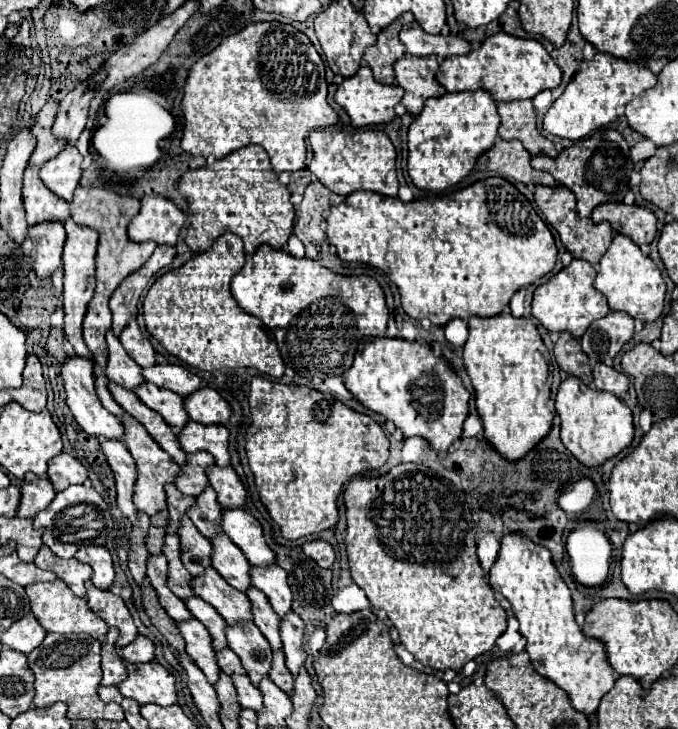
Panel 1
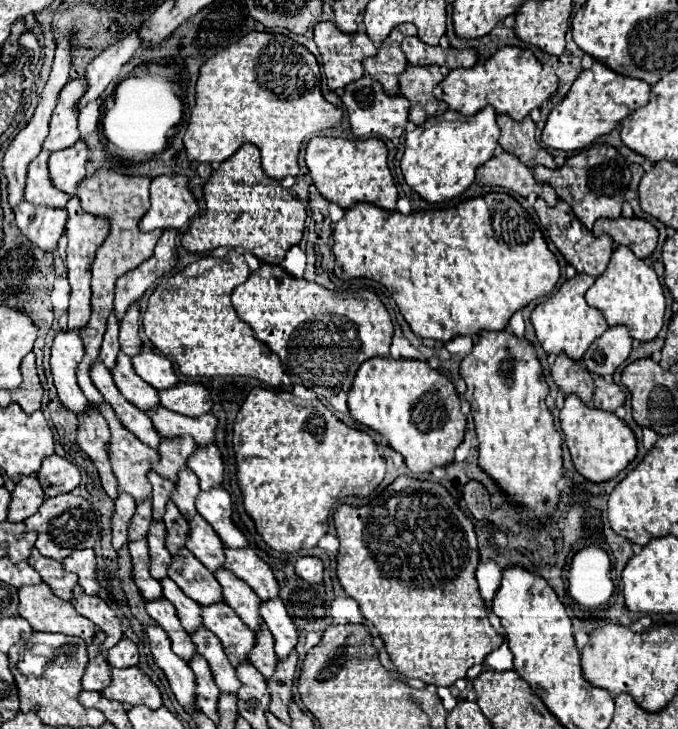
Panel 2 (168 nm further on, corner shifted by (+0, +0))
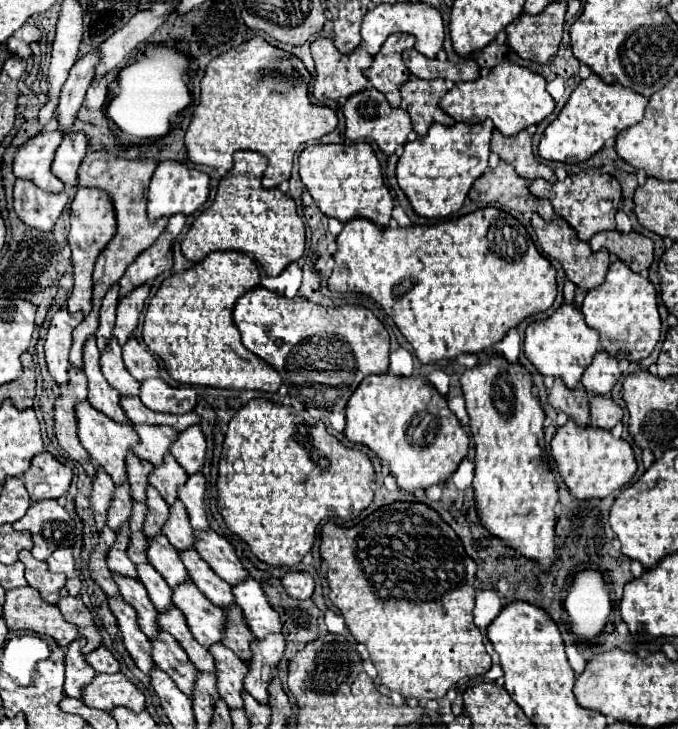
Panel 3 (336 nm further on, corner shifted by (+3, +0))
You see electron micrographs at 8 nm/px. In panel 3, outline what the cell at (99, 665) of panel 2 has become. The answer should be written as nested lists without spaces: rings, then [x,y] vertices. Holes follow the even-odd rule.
[[[76,639],[74,643],[70,643],[68,651],[66,651],[66,681],[64,681],[64,693],[68,697],[80,697],[86,683],[90,683],[90,679],[94,679],[96,671],[94,667],[90,667],[82,655],[82,647],[86,645],[86,639]]]

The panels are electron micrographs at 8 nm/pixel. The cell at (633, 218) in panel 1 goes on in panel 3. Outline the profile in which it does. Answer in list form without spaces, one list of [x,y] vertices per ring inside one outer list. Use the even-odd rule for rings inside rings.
[[[614,229],[614,231],[608,231],[606,239],[604,239],[604,231],[600,231],[598,235],[594,235],[590,239],[590,249],[592,251],[608,249],[610,253],[614,253],[622,261],[626,261],[632,267],[632,271],[636,271],[636,273],[646,271],[654,259],[652,239],[648,239],[636,231],[622,233],[618,229]]]

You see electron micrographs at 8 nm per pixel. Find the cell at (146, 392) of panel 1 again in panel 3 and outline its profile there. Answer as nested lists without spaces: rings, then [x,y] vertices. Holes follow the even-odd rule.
[[[114,337],[108,343],[106,351],[102,353],[100,365],[102,365],[102,373],[104,373],[106,381],[120,395],[138,395],[140,383],[126,371],[126,365],[124,365],[124,359],[122,359],[122,349],[120,349],[120,345]]]

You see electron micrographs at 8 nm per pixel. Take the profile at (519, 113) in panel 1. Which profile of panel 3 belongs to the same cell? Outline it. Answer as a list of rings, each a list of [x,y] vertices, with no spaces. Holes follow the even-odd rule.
[[[494,129],[492,151],[498,153],[502,161],[510,163],[516,169],[516,173],[528,181],[532,181],[536,177],[542,177],[550,183],[556,181],[552,167],[536,161],[534,153],[532,153],[532,137],[526,129],[520,131],[518,135],[512,135],[512,137],[506,137],[498,129]]]

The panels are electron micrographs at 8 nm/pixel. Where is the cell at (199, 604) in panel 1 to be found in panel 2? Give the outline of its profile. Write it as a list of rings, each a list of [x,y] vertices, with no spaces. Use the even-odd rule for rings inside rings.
[[[163,577],[161,581],[161,589],[163,589],[163,597],[169,599],[173,603],[173,607],[177,609],[177,617],[183,625],[185,631],[193,631],[201,625],[201,605],[193,603],[169,577]]]

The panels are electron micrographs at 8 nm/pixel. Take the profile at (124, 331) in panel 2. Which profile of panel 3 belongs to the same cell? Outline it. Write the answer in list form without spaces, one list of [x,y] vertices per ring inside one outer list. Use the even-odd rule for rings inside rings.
[[[140,285],[132,293],[128,293],[126,299],[120,299],[118,311],[116,311],[118,319],[116,319],[116,327],[114,327],[114,337],[118,339],[120,345],[124,345],[132,337],[148,293],[150,293],[150,285]]]

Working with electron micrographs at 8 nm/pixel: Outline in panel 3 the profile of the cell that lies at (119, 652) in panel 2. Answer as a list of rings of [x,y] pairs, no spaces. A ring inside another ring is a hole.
[[[104,645],[98,647],[94,653],[86,655],[86,661],[98,671],[98,673],[118,673],[120,671],[120,661],[108,651]]]

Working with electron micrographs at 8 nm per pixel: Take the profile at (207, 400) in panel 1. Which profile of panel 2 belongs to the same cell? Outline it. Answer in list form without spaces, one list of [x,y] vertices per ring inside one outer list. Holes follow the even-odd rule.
[[[177,383],[171,389],[159,391],[161,407],[187,417],[199,417],[211,411],[209,391],[201,383]]]

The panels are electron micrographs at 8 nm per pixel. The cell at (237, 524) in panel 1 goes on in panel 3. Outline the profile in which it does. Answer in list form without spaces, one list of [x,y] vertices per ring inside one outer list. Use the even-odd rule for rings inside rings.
[[[202,473],[190,475],[186,485],[180,487],[180,491],[178,491],[178,499],[186,505],[186,511],[190,515],[190,523],[196,531],[210,529],[206,507],[204,507],[204,493],[206,493],[206,479]]]

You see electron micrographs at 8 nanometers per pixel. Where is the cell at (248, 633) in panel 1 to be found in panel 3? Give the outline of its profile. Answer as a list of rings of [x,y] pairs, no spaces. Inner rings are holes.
[[[182,583],[174,589],[174,605],[184,613],[188,627],[192,631],[192,635],[196,637],[198,643],[202,643],[202,647],[212,647],[216,643],[222,643],[222,635],[226,633],[226,615],[220,607],[216,607],[214,603],[210,603],[206,599],[206,595],[202,595],[202,591],[198,591],[198,587],[194,587],[194,583]]]

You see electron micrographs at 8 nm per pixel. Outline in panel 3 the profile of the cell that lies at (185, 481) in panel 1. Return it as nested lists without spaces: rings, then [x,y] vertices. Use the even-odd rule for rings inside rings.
[[[134,425],[140,443],[134,445],[134,453],[150,461],[152,465],[162,465],[166,453],[170,453],[170,443],[178,439],[178,433],[172,427],[152,427],[152,425]]]

